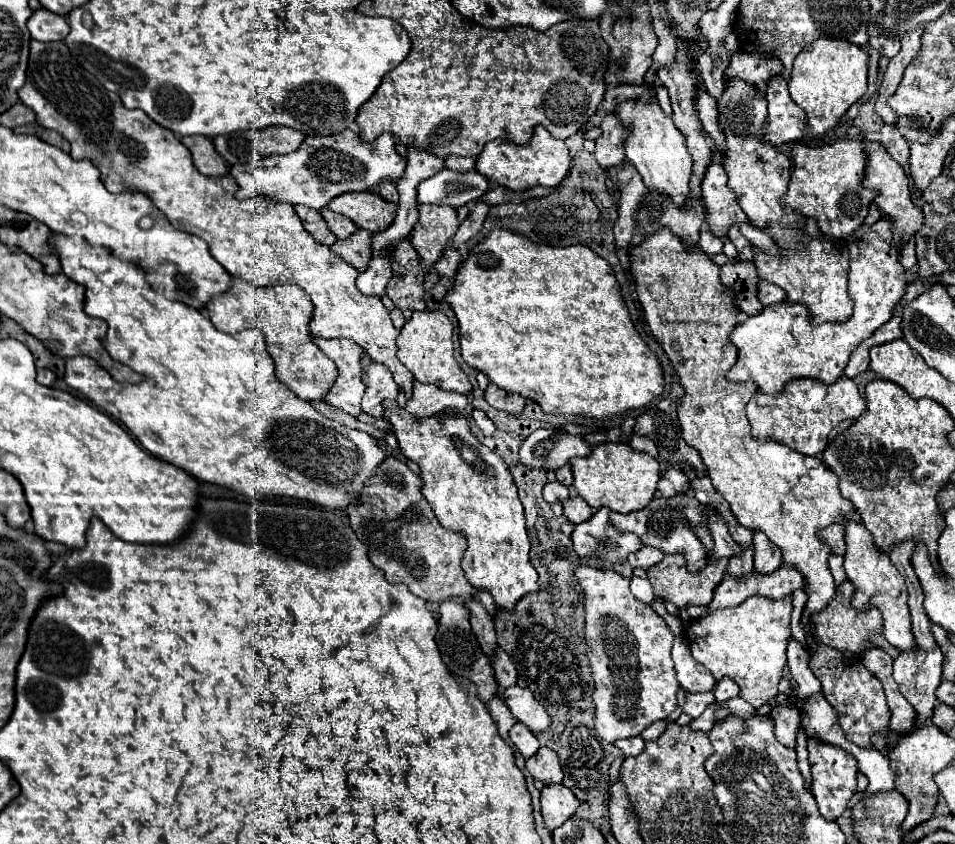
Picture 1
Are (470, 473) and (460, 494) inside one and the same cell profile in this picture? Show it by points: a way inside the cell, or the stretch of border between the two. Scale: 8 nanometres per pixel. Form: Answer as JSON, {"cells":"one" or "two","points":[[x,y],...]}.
{"cells":"one","points":[[458,479]]}

